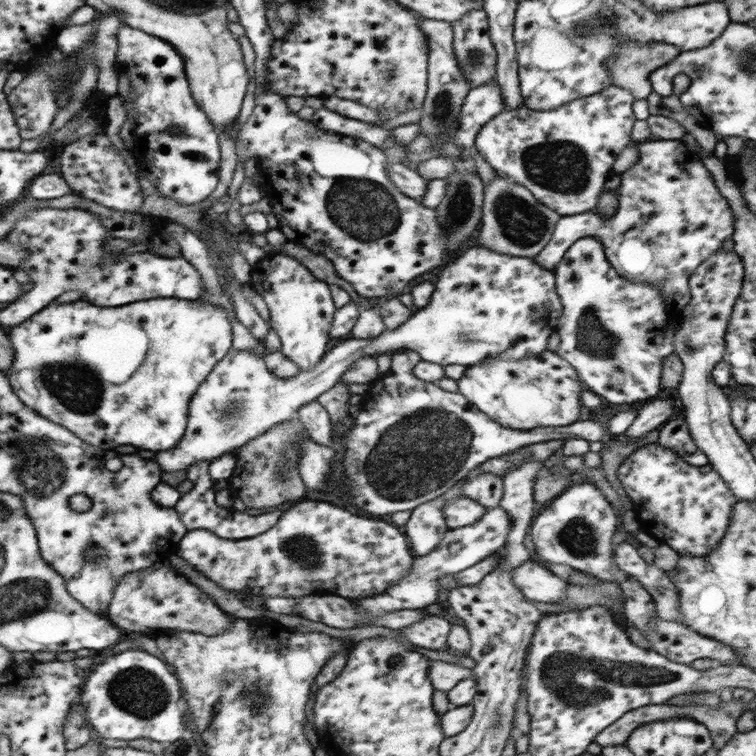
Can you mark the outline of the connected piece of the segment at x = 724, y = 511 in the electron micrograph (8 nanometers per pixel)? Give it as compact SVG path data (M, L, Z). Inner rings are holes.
M654 437L647 438L647 441L647 444L623 460L617 470L618 480L630 497L638 524L642 529L650 531L652 538L660 544L666 544L672 550L676 550L680 557L708 556L710 550L714 550L716 544L724 540L724 534L730 524L732 509L739 500L710 463L704 467L692 466L676 456L673 450L661 446Z

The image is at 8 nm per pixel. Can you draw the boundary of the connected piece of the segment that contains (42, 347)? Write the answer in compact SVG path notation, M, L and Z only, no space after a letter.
M202 299L144 300L140 304L128 304L124 308L99 307L84 300L68 304L51 303L36 315L32 315L25 323L7 329L7 333L14 349L14 360L6 373L16 396L19 396L19 399L28 408L39 413L46 420L56 422L64 428L70 428L70 432L76 432L76 436L82 440L88 440L88 444L94 444L104 450L113 450L117 446L130 444L130 446L138 446L138 449L144 448L144 450L159 453L178 445L187 427L188 405L192 395L210 374L214 365L233 347L233 330L228 312L224 308L216 308L212 304L206 304L206 301Z

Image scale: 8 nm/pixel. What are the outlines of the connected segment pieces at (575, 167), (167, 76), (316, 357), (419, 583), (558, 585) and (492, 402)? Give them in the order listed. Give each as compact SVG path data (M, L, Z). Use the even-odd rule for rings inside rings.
M612 85L596 95L574 100L556 110L522 107L503 111L481 126L475 145L484 162L488 162L500 178L524 185L536 200L560 216L582 214L595 209L604 191L604 183L613 175L612 166L631 140L630 133L636 122L632 113L634 102L630 91Z
M127 25L118 29L116 39L118 44L116 71L118 75L124 74L125 71L128 72L130 85L134 91L134 97L123 103L127 112L134 110L137 114L133 140L133 154L136 162L162 196L172 198L184 206L193 206L193 204L202 202L212 194L218 184L218 170L221 162L220 146L217 130L213 127L208 115L192 99L182 56L168 42ZM172 126L178 128L181 133L173 135L168 132L168 128Z
M267 254L254 265L250 284L270 310L271 328L281 340L281 353L302 370L318 364L330 345L328 331L336 313L328 283L318 280L299 260L286 254Z
M504 508L487 509L486 514L478 522L470 526L448 530L442 542L438 544L438 548L434 548L426 556L414 558L410 573L400 578L400 581L393 584L388 590L376 596L352 598L351 601L364 607L371 617L395 610L424 609L438 599L442 576L456 575L497 553L506 545L511 526L510 514Z
M537 560L523 563L514 570L514 585L528 600L560 603L566 598L568 582L554 575Z
M546 349L520 360L488 358L480 364L467 367L464 376L457 380L459 393L494 422L514 430L530 430L538 427L564 427L580 421L582 414L581 394L585 386L576 369L558 353Z

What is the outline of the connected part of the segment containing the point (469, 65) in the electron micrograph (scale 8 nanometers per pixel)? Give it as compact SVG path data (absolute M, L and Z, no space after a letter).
M484 9L469 10L452 27L453 50L464 78L472 83L472 88L494 81L498 54L490 39Z

